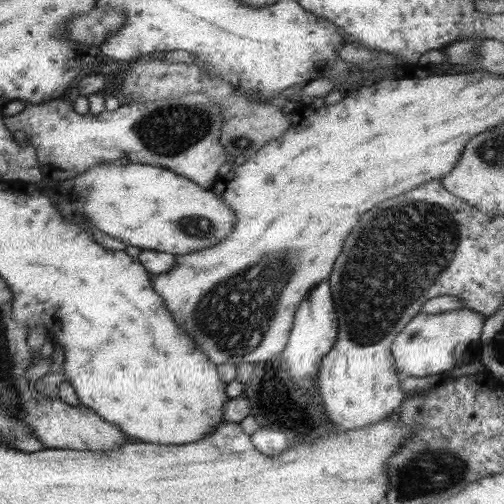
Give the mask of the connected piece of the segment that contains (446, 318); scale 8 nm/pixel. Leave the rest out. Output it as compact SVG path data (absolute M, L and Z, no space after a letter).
M459 308L443 314L415 315L394 338L390 351L397 375L402 379L443 373L454 366L467 364L479 353L479 339L484 317Z

